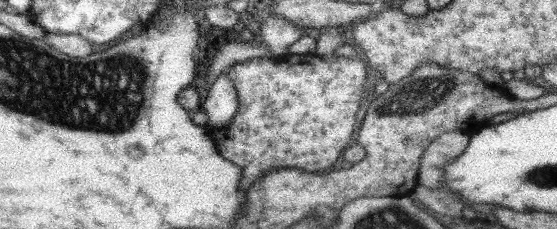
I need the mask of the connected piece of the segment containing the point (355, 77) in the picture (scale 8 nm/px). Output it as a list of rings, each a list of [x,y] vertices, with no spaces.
[[[313,53],[303,54],[286,54],[285,56],[269,58],[269,57],[258,57],[249,58],[248,60],[237,62],[229,67],[225,74],[233,83],[233,87],[236,91],[237,96],[237,111],[235,115],[229,119],[227,127],[225,129],[210,129],[209,135],[212,141],[215,142],[215,148],[221,157],[225,160],[230,161],[236,167],[239,167],[242,172],[242,179],[239,179],[239,185],[237,185],[237,194],[243,197],[244,193],[249,189],[249,186],[253,185],[253,182],[264,175],[269,169],[277,169],[277,167],[283,167],[283,169],[297,169],[299,171],[305,171],[307,173],[313,173],[327,169],[337,161],[337,157],[344,152],[348,147],[349,137],[353,133],[353,127],[355,127],[355,111],[359,107],[359,101],[361,93],[363,93],[363,85],[366,78],[365,63],[359,60],[359,57],[344,57],[333,55],[333,61],[325,61],[321,57],[317,57]]]

